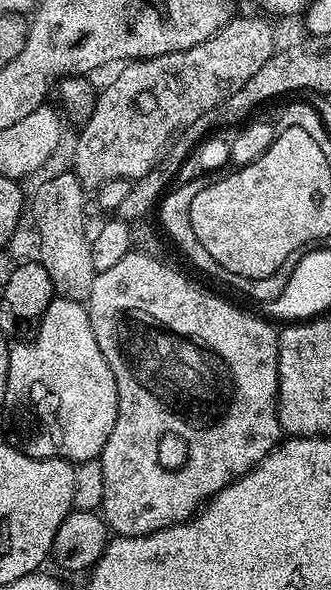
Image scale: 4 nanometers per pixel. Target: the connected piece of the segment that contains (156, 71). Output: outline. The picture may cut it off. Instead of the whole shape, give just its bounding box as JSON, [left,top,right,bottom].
[73,17,275,188]

